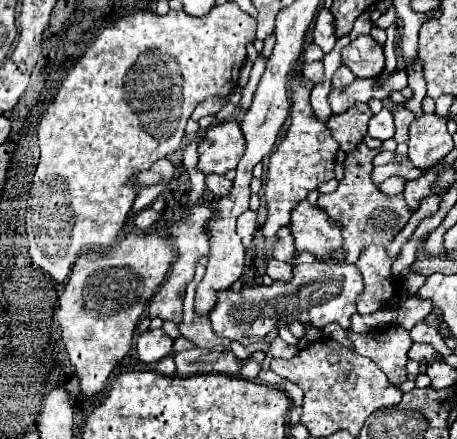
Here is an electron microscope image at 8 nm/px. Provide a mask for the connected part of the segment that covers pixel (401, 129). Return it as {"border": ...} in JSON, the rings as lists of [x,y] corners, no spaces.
{"border":[[[400,106],[400,108],[396,108],[396,110],[392,112],[392,116],[394,116],[394,122],[396,122],[394,140],[396,140],[398,144],[400,144],[400,142],[406,142],[406,140],[408,140],[408,126],[412,124],[414,114],[412,114],[408,108]]]}

